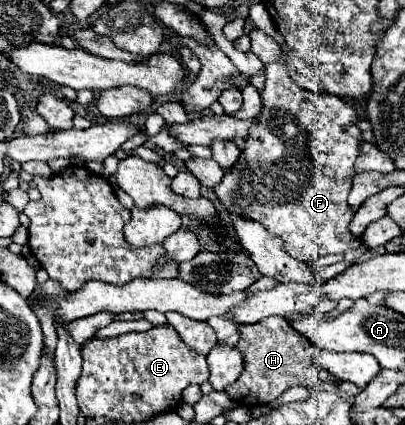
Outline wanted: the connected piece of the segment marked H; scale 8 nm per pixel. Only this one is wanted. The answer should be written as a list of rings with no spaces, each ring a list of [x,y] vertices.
[[[271,316],[257,324],[239,326],[239,336],[237,348],[243,354],[243,372],[225,392],[243,406],[269,404],[293,386],[313,386],[317,380],[327,378],[327,372],[315,362],[319,352],[315,344],[311,344],[307,336],[295,332],[285,318]]]

